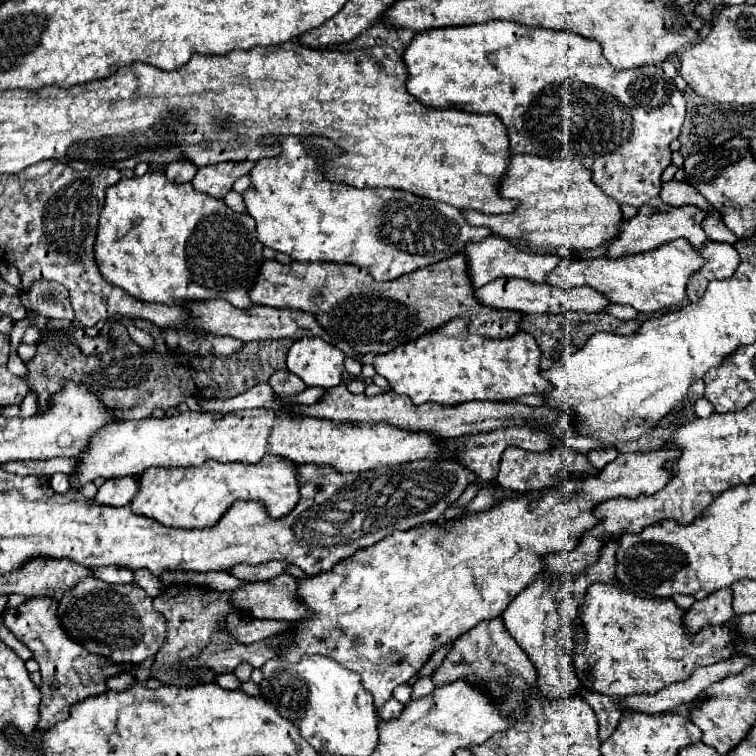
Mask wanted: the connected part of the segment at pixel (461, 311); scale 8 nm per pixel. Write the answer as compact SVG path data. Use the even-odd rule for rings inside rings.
M462 253L384 283L376 283L370 273L356 265L308 265L296 261L282 265L274 259L266 259L254 279L254 285L250 287L250 301L312 313L332 339L346 339L346 343L358 353L388 353L402 343L438 329L454 317L468 319L472 333L492 339L506 339L510 333L520 331L518 323L524 317L516 311L488 309L474 299L474 287L470 283L466 257ZM314 295L322 295L320 305L312 303Z

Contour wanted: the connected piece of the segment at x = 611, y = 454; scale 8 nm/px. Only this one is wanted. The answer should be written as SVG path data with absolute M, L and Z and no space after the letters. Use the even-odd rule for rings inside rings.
M614 447L607 449L596 449L591 451L587 457L589 462L598 470L603 469L603 467L610 461L616 459L619 455L619 451Z

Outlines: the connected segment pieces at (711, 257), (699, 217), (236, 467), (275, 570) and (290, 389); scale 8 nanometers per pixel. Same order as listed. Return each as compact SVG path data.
M708 241L700 251L702 251L702 257L706 263L702 265L702 269L698 269L698 273L694 273L694 277L690 277L690 281L686 285L686 297L692 303L702 297L702 293L706 291L706 285L710 281L728 279L740 263L736 249L728 243Z
M660 197L650 199L646 205L642 205L638 209L632 209L630 205L620 205L622 215L624 215L624 231L620 231L620 235L610 243L608 247L608 257L620 257L626 253L644 253L644 251L652 251L672 239L684 237L686 241L690 241L690 245L694 245L694 249L698 249L702 243L708 241L704 229L702 229L702 221L706 219L706 211L694 207L694 205L686 205L686 207L672 207L672 205L664 205L664 201Z
M262 457L258 465L242 465L242 463L218 463L218 461L206 461L206 465L194 467L194 469L148 469L138 479L138 493L130 501L130 507L136 515L144 515L150 519L156 519L158 523L166 527L182 527L182 529L202 529L218 523L218 519L226 513L232 501L236 499L258 499L266 503L266 509L272 517L284 517L288 515L294 505L298 503L298 473L296 465L292 461L286 461L282 457Z
M270 561L270 563L262 563L262 565L246 565L246 563L238 563L234 567L228 569L228 573L236 579L254 583L254 581L268 581L276 575L280 575L284 571L288 563L286 561Z
M276 371L276 373L270 377L268 383L274 387L274 391L276 391L278 395L296 395L296 393L300 393L300 391L306 389L306 385L302 383L302 379L298 379L298 377L296 377L294 373L290 373L290 371Z

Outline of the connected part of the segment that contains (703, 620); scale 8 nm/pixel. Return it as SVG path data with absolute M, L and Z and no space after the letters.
M726 587L726 589L718 589L718 591L710 593L702 601L696 601L684 613L682 625L690 633L696 633L698 629L704 629L704 627L710 627L710 625L724 625L732 617L734 617L732 591Z

